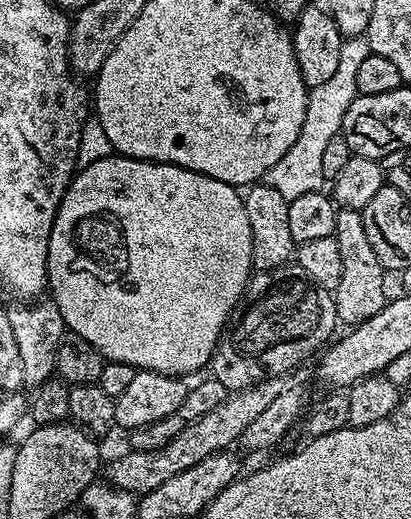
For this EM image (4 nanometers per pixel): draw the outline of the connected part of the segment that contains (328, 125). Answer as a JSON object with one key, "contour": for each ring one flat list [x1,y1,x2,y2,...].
{"contour":[[364,36,344,38,340,64,337,65,336,73,333,73,324,84,308,90,307,107,302,119,301,133,289,147,288,153,285,153,281,157,281,161,273,169,269,169,265,176,265,182,271,188,277,189,287,202,296,200,304,193,322,190,325,183,322,172,322,156,329,141,342,132,345,113,348,112,349,106,358,95,356,89,358,68,369,54,370,47]]}

